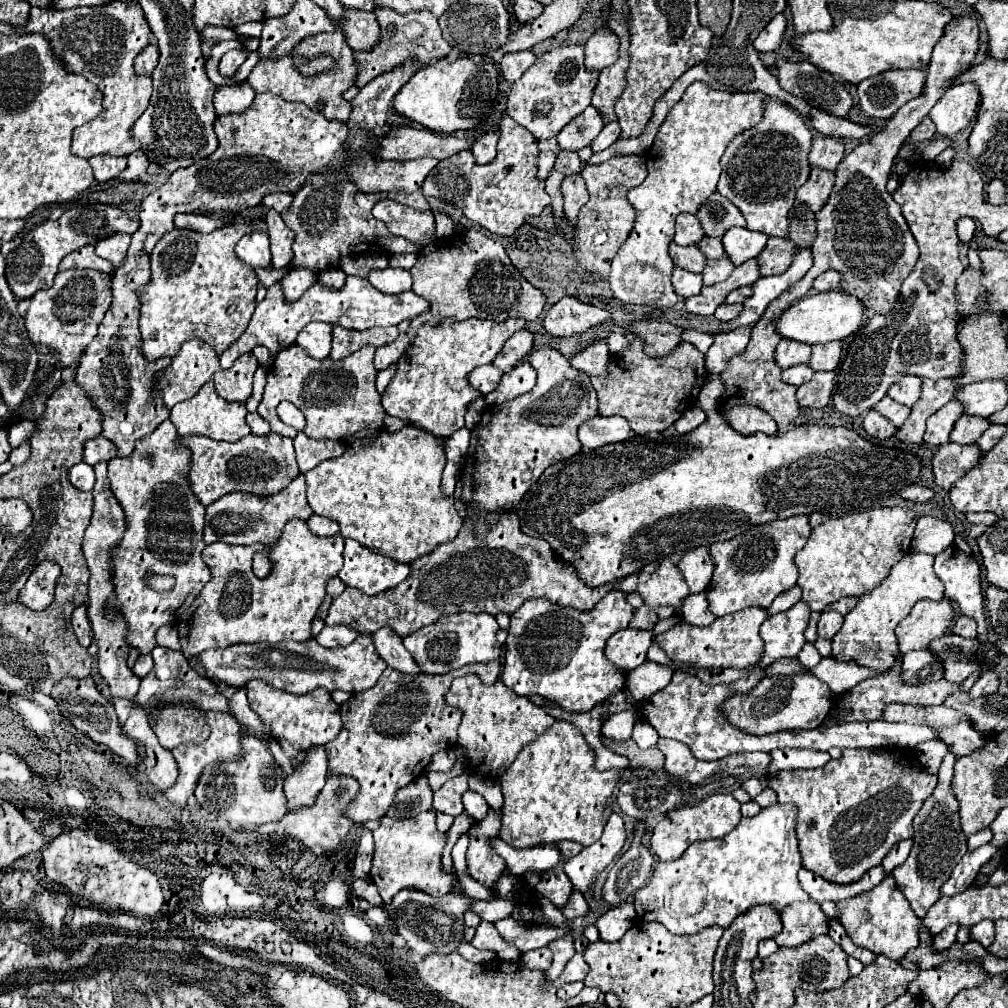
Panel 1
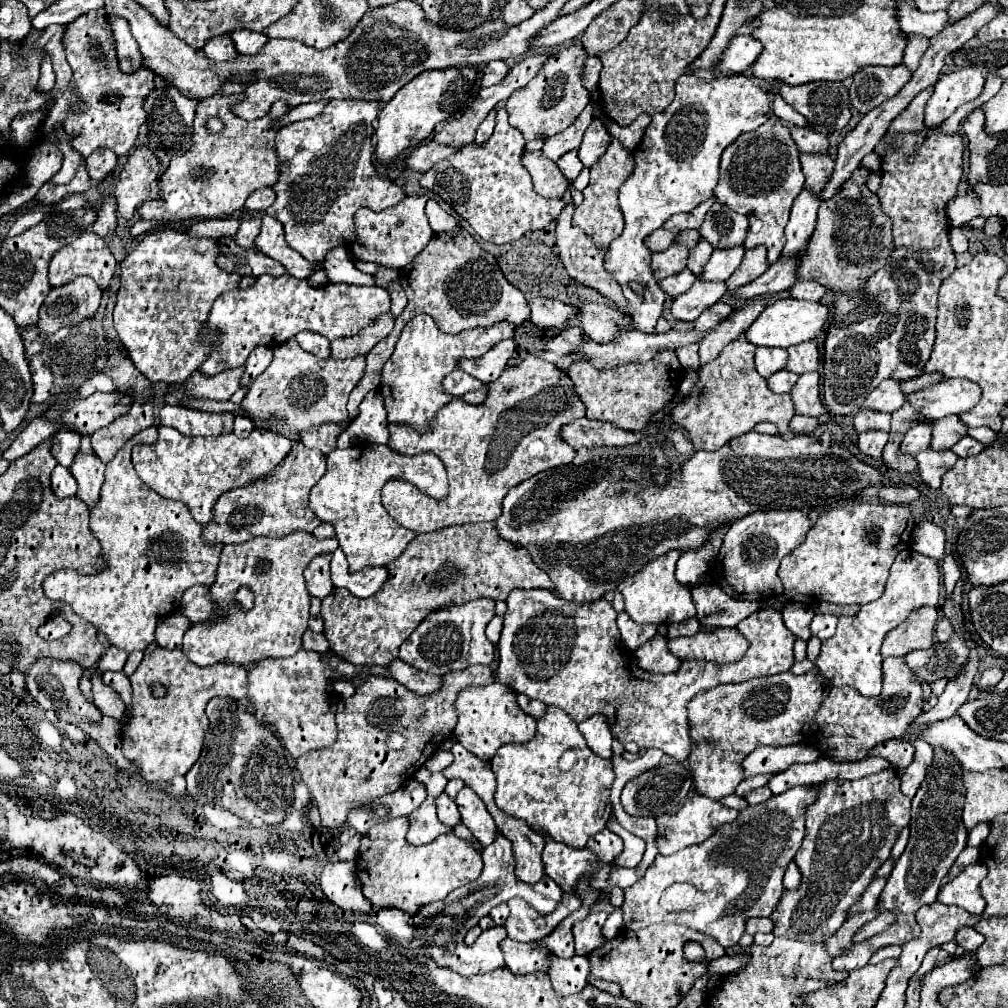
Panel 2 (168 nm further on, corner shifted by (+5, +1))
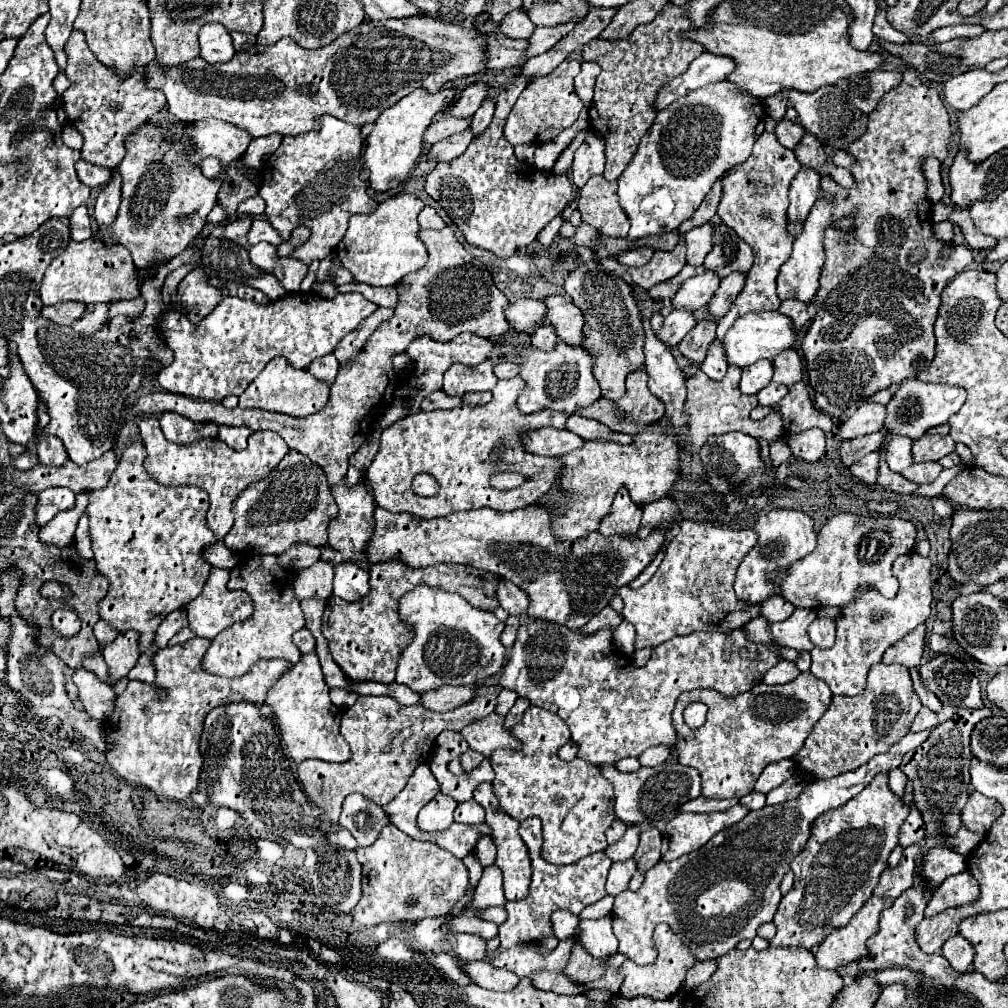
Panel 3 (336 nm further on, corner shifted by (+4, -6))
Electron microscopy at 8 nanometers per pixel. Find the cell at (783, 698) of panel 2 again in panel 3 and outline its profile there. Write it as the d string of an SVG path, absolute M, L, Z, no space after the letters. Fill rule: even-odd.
M800 672L796 680L780 686L760 682L736 698L724 698L704 688L684 692L678 696L672 712L678 760L700 772L702 796L716 800L742 798L754 790L758 776L768 764L790 758L802 748L814 724L828 710L830 700L832 692L828 684L818 680L812 672ZM690 702L708 706L708 720L698 730L690 730L682 720L682 712Z

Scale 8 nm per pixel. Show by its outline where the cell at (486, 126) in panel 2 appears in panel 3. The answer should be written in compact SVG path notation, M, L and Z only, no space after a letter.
M488 96L486 100L484 100L484 104L476 110L476 114L474 114L474 118L472 118L472 132L474 134L480 134L480 132L484 132L484 128L488 128L488 124L490 124L490 120L492 120L492 114L494 114L494 100Z

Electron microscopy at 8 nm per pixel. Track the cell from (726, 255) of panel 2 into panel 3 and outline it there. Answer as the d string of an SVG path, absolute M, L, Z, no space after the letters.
M702 272L692 276L690 280L686 280L680 290L672 296L672 308L676 310L688 310L688 312L696 312L702 306L708 304L710 296L716 292L720 280L718 276L710 276L710 272Z

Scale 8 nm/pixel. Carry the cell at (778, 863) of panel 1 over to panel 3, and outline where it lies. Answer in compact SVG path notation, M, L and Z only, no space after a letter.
M922 730L918 734L910 732L898 744L894 744L894 748L890 748L890 752L874 756L870 762L866 762L862 768L856 768L854 772L846 772L846 774L834 776L830 780L810 782L802 790L802 794L794 800L788 800L780 806L764 806L760 810L748 812L748 816L744 820L740 820L726 832L718 832L698 852L680 856L674 862L660 860L652 870L648 870L644 884L636 892L624 890L614 900L612 926L614 926L614 934L620 942L620 952L626 954L636 964L642 964L642 966L652 964L652 960L654 960L652 958L652 952L654 952L652 934L654 934L654 928L662 922L666 922L672 928L672 932L676 932L676 936L690 948L690 952L694 954L696 960L708 960L708 958L722 956L722 954L730 952L732 948L736 948L736 944L744 938L754 940L756 928L766 922L772 922L772 918L776 914L778 902L782 898L780 880L790 870L792 858L806 846L814 818L846 804L850 798L854 798L858 792L862 792L878 772L890 772L890 770L898 768L904 754L908 750L920 746L928 734L930 734L930 730Z

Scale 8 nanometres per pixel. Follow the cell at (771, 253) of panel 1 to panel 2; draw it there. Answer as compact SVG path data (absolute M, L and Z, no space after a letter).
M765 245L747 249L741 267L727 279L729 291L733 291L733 289L737 289L737 287L741 287L741 285L745 285L745 283L751 283L751 281L757 279L759 275L763 275L767 269L769 269L769 261L767 261Z

